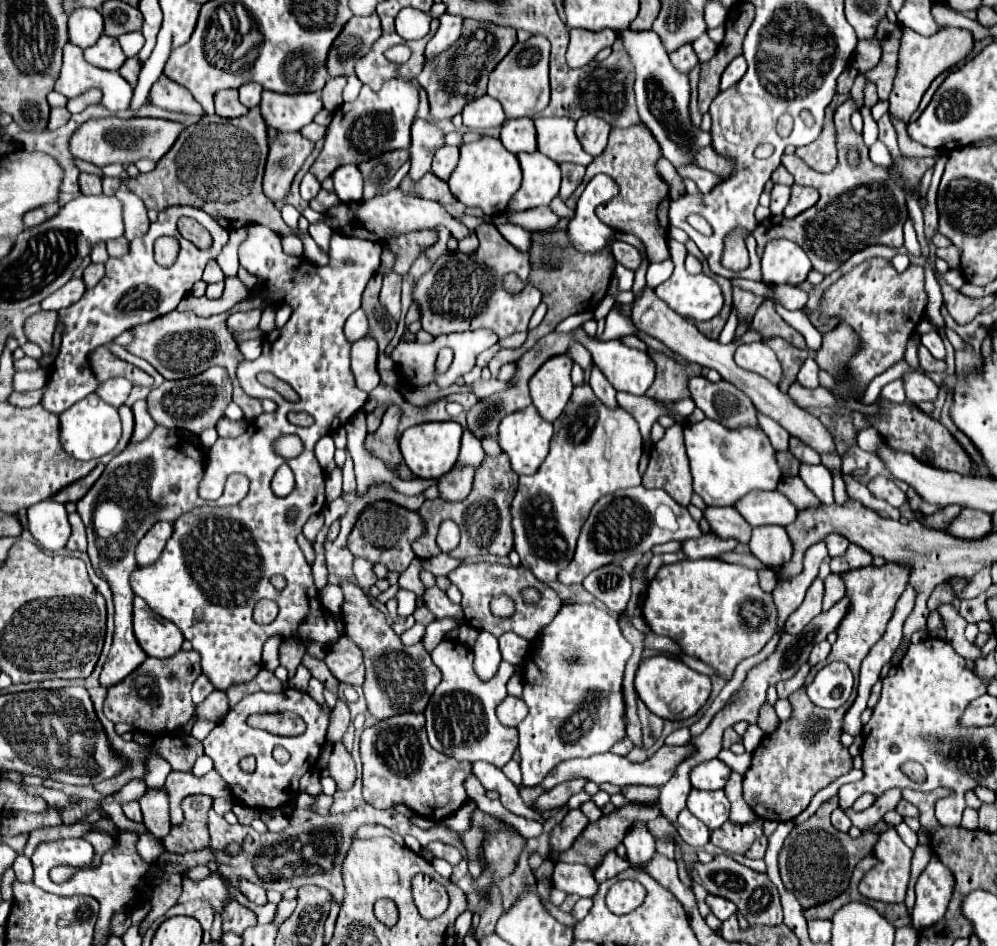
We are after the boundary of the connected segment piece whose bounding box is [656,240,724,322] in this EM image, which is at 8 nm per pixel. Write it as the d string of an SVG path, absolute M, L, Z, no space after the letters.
M670 240L668 248L670 248L670 258L672 258L676 268L674 268L674 274L656 288L656 296L660 300L664 300L676 314L692 316L698 322L710 320L718 315L724 304L724 297L720 286L710 276L706 276L706 274L692 276L692 274L686 272L686 268L684 268L684 258L686 258L684 244L680 244L676 240Z

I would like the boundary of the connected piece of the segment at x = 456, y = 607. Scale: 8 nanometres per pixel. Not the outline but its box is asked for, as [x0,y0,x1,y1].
[424,588,462,618]

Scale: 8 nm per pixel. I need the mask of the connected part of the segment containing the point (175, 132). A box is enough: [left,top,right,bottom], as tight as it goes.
[70,118,184,166]

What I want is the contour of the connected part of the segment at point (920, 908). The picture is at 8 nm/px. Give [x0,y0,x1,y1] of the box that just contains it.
[912,854,954,930]

